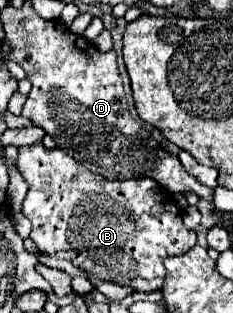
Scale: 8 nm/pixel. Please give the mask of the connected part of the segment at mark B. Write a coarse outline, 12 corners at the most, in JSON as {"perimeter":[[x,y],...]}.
{"perimeter":[[19,149],[45,255],[137,291],[195,231],[157,181]]}

